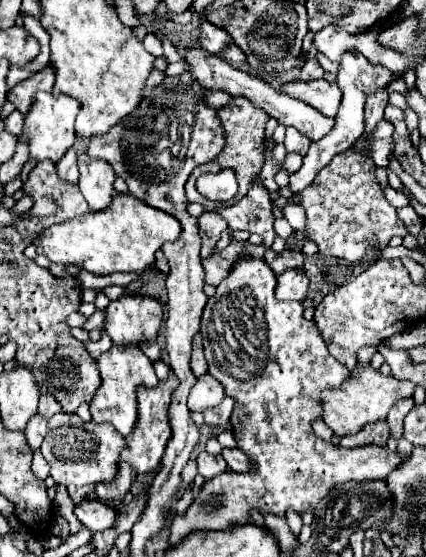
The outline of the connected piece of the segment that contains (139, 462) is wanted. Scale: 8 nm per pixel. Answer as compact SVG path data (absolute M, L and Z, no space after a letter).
M170 370L166 380L160 380L158 386L154 388L138 388L136 398L138 398L138 424L134 424L134 432L130 436L126 436L126 448L120 452L120 458L130 462L132 468L136 470L136 474L144 476L156 470L156 466L160 464L160 458L164 454L166 448L166 440L170 440L170 424L168 424L168 406L172 400L174 390L178 388L178 378L176 374Z

